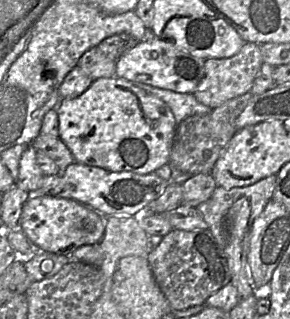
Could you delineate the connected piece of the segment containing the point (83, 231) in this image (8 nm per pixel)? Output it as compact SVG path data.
M32 194L24 203L19 228L38 251L66 256L82 245L97 244L105 231L105 217L94 208L83 207L76 199L64 194Z

